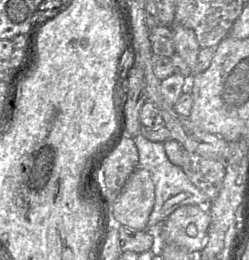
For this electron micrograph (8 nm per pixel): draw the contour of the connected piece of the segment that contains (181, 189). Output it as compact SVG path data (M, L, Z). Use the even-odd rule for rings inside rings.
M138 134L133 140L139 156L138 168L150 173L155 186L154 207L144 230L156 231L167 217L181 206L195 204L208 207L210 205L211 200L189 180L182 168L170 162L165 153L164 143L152 142L142 134Z

